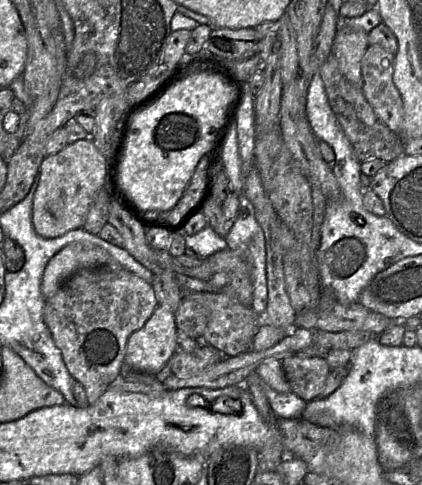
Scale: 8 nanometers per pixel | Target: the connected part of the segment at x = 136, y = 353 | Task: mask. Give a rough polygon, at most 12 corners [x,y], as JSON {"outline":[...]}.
{"outline":[[159,304],[128,338],[126,365],[155,376],[173,357],[174,313]]}

